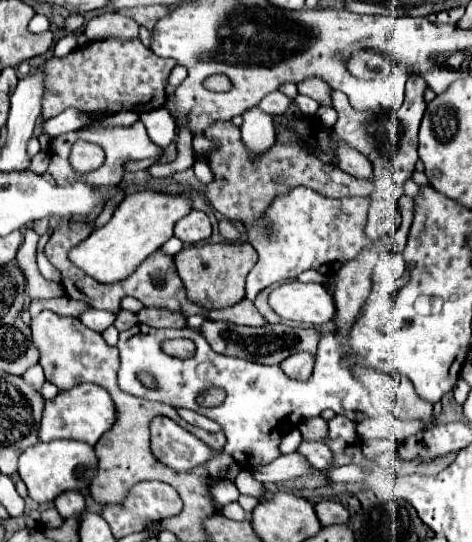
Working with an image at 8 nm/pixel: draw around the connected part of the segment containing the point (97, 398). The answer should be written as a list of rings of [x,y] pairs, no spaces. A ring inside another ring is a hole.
[[[78,384],[68,392],[60,392],[56,398],[46,400],[42,422],[40,422],[40,440],[82,440],[96,444],[104,432],[108,432],[116,422],[116,408],[110,394],[98,384]]]

